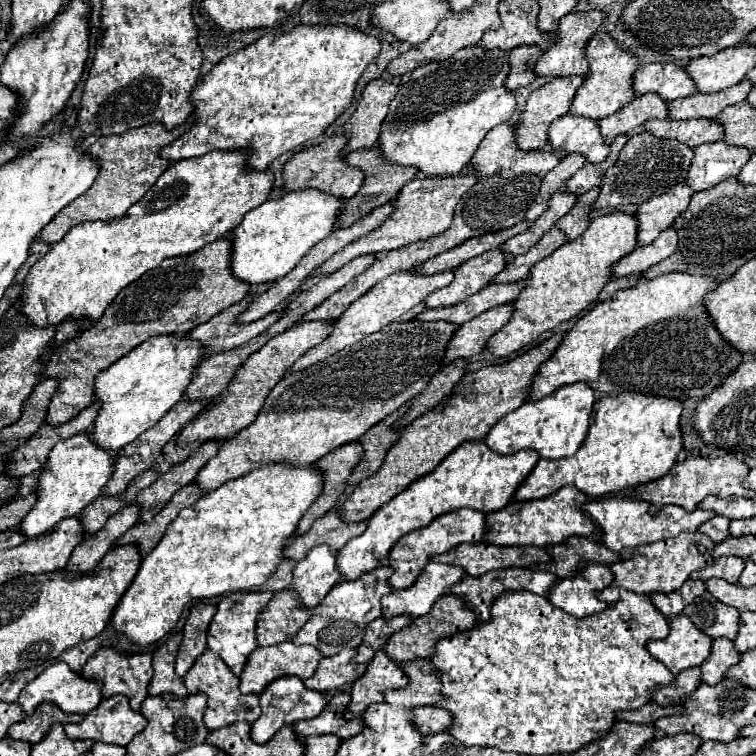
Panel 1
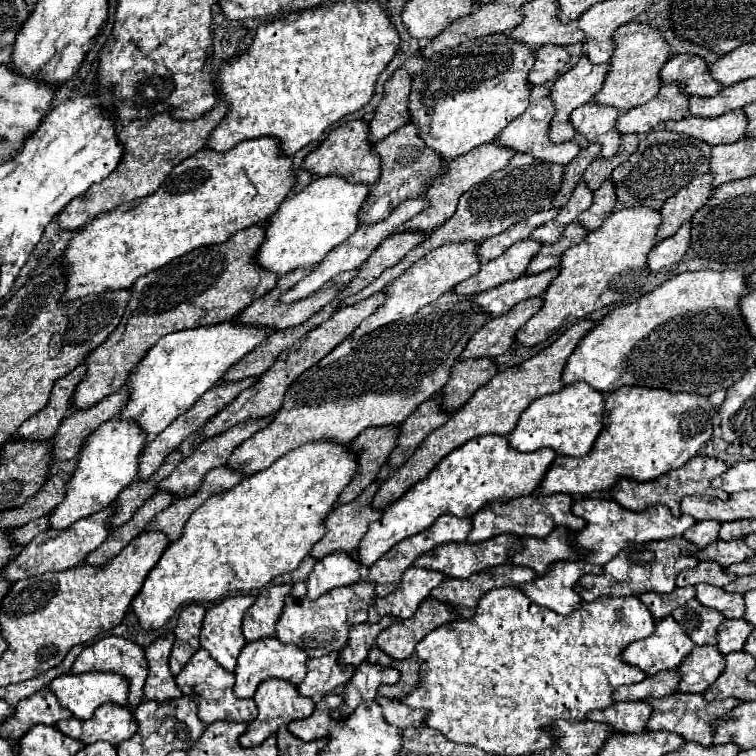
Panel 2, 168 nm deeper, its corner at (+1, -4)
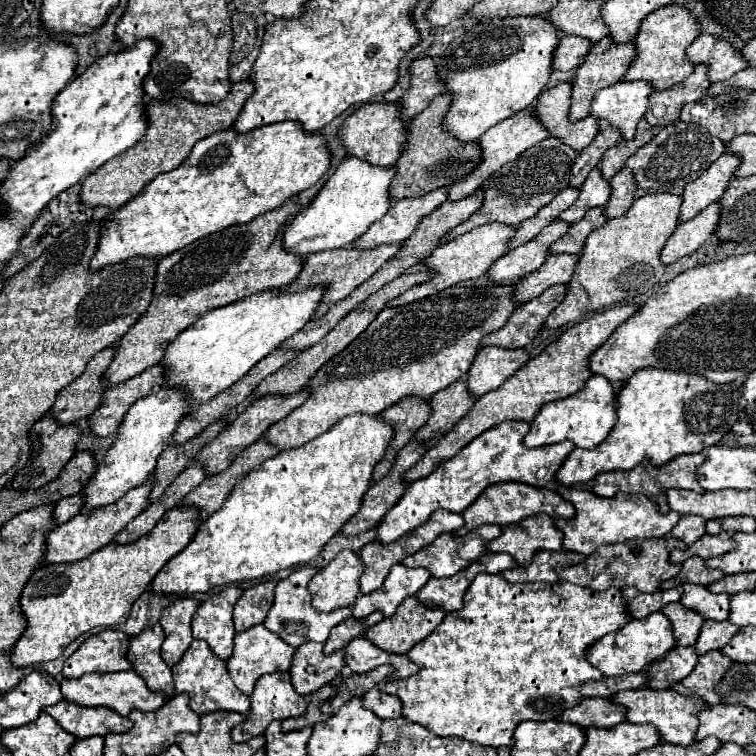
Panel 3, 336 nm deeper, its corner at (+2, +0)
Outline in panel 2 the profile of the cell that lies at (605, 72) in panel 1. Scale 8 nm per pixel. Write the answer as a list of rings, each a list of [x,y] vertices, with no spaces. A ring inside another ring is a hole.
[[[628,22],[626,26],[620,26],[614,40],[616,40],[616,50],[614,58],[610,60],[612,68],[604,80],[604,88],[594,96],[592,102],[612,104],[620,110],[630,110],[634,106],[646,104],[658,94],[658,90],[662,88],[660,70],[666,64],[666,60],[672,56],[672,50],[664,34],[658,28],[644,22]]]

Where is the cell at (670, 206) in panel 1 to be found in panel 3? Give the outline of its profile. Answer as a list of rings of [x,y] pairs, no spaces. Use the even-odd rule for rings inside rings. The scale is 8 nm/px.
[[[723,154],[717,162],[713,162],[697,180],[689,182],[681,194],[681,210],[679,222],[691,220],[703,208],[717,202],[725,192],[729,180],[733,178],[733,170],[739,166],[739,158],[733,154]]]

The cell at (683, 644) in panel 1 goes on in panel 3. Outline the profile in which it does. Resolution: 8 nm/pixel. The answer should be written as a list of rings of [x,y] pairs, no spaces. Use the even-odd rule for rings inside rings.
[[[655,612],[643,620],[631,620],[627,626],[623,626],[617,632],[611,632],[597,640],[589,650],[587,650],[587,660],[599,668],[605,676],[625,676],[633,672],[645,672],[653,662],[661,660],[669,650],[677,646],[673,638],[673,628],[669,626],[669,620],[661,614]]]

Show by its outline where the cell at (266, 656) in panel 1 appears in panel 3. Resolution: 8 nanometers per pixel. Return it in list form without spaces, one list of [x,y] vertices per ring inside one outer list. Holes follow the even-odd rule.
[[[263,624],[253,626],[245,632],[237,632],[235,634],[235,648],[231,658],[227,660],[227,670],[233,678],[233,684],[243,692],[243,694],[251,694],[255,682],[263,676],[263,674],[271,674],[271,672],[289,672],[291,664],[293,664],[293,654],[295,648],[289,646],[281,636],[273,634],[271,630],[267,630]]]

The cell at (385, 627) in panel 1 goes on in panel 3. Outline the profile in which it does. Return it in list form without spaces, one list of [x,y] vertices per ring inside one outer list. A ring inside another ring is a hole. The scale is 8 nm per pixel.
[[[373,612],[371,616],[363,618],[363,620],[357,620],[357,618],[349,618],[349,620],[343,620],[341,624],[337,624],[331,634],[329,634],[329,642],[325,642],[325,654],[333,654],[337,650],[343,650],[347,646],[347,642],[351,642],[353,638],[359,638],[359,636],[365,636],[365,632],[383,620],[383,614],[381,612]]]

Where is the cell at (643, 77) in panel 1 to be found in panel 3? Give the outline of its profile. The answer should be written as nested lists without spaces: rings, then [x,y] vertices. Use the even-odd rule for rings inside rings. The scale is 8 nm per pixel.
[[[699,34],[687,48],[685,58],[689,58],[693,64],[707,64],[707,78],[711,84],[729,80],[733,74],[749,66],[729,42],[711,34]]]

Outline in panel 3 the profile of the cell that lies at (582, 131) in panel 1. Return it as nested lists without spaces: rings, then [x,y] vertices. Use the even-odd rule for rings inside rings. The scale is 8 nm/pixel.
[[[617,82],[599,90],[591,102],[591,116],[607,120],[609,126],[621,132],[621,140],[635,136],[637,122],[643,118],[653,88],[643,82]]]

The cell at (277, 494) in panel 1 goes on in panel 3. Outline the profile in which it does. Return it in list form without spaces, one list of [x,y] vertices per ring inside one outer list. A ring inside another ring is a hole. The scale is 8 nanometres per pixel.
[[[353,414],[345,416],[335,426],[331,426],[331,430],[303,444],[301,448],[285,450],[275,458],[265,460],[261,466],[251,470],[249,476],[233,486],[223,508],[199,524],[193,540],[157,572],[149,588],[157,594],[209,592],[219,586],[257,580],[283,568],[313,560],[321,548],[339,532],[339,528],[353,514],[357,514],[361,496],[371,486],[373,468],[383,458],[391,436],[391,426],[385,424],[379,416]]]

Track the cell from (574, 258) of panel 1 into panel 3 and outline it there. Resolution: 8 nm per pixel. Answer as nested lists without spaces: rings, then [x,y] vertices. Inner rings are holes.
[[[647,194],[647,196],[641,196],[633,202],[633,206],[629,208],[629,214],[623,214],[619,218],[611,218],[601,228],[593,230],[589,234],[589,238],[585,240],[585,246],[579,254],[577,270],[575,270],[571,282],[567,284],[569,294],[565,294],[563,302],[553,310],[553,314],[549,314],[543,328],[553,330],[553,328],[561,328],[561,326],[579,322],[585,316],[589,316],[589,314],[605,308],[605,306],[619,304],[623,300],[631,300],[631,298],[637,298],[637,296],[643,296],[645,292],[649,292],[659,282],[659,278],[663,276],[665,266],[659,260],[659,252],[661,252],[661,246],[667,242],[667,238],[677,228],[679,206],[681,206],[681,196],[675,196],[675,194]]]

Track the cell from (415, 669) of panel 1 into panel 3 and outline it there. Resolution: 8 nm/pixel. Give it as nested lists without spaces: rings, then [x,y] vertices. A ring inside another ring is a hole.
[[[365,636],[355,638],[345,648],[345,664],[353,672],[369,672],[371,668],[377,668],[379,664],[391,664],[395,670],[401,670],[411,660],[405,654],[393,654],[377,648],[373,642],[369,642]]]

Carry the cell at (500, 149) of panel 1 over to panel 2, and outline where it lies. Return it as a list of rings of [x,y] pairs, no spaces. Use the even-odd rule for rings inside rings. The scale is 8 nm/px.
[[[550,96],[540,98],[540,100],[532,100],[530,106],[528,106],[528,110],[526,110],[522,116],[518,116],[514,122],[510,122],[510,124],[502,130],[502,134],[496,138],[498,144],[510,146],[510,148],[514,148],[514,150],[518,150],[518,152],[534,154],[534,158],[538,158],[538,160],[568,164],[568,162],[580,152],[580,144],[578,144],[576,140],[574,140],[574,142],[572,142],[572,140],[566,140],[566,142],[562,142],[562,144],[550,142],[548,130],[550,130],[550,122],[552,122],[552,118],[554,118],[554,112],[556,112],[556,108],[554,108],[554,102],[552,102]]]

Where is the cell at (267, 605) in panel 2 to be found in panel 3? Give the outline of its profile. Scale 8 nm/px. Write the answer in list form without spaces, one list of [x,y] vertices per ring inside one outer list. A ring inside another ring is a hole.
[[[271,578],[271,580],[259,582],[243,592],[243,596],[237,600],[235,610],[233,610],[233,622],[235,622],[237,632],[263,624],[265,614],[269,612],[271,604],[273,604],[275,586],[277,586],[277,580]]]

